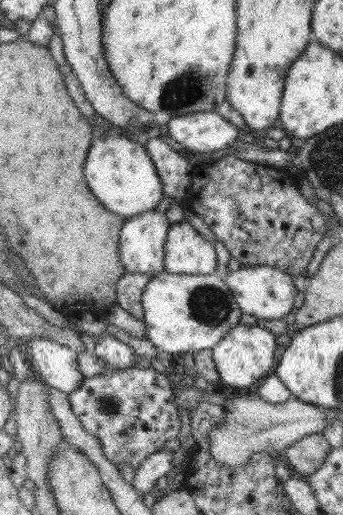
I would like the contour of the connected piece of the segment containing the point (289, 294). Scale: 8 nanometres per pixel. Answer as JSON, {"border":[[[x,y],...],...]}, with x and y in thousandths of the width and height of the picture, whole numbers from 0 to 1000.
{"border":[[[703,517],[694,526],[665,528],[650,544],[671,559],[703,610],[723,610],[752,619],[831,619],[851,604],[869,567],[854,540],[799,518]]]}

